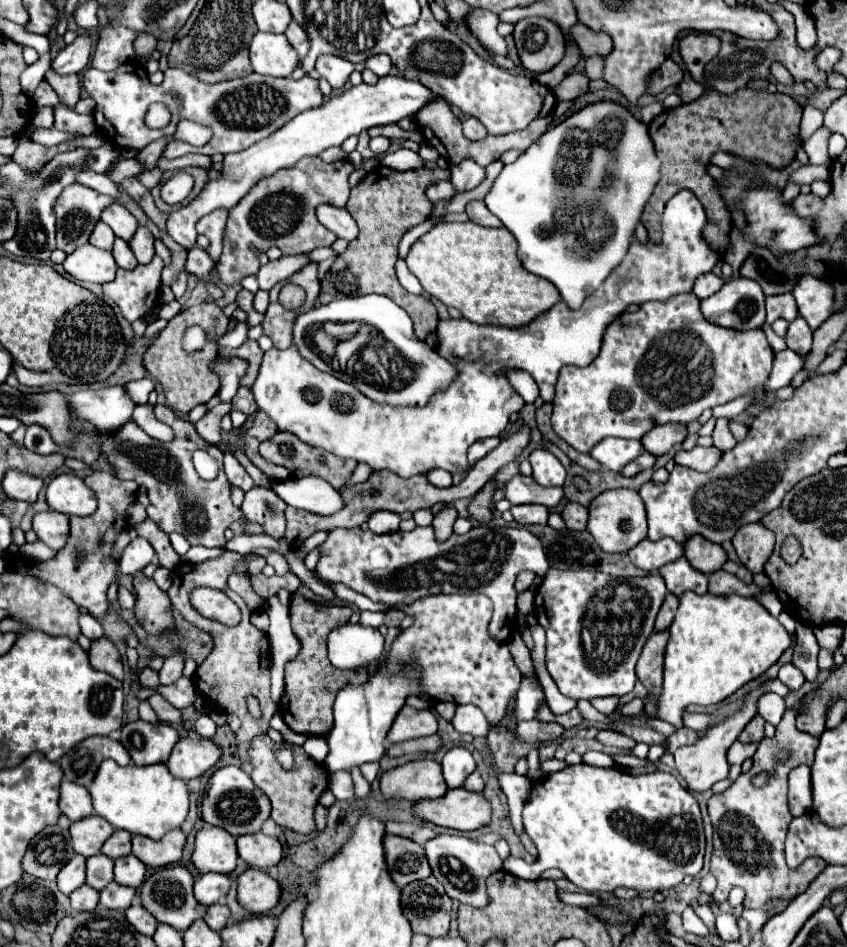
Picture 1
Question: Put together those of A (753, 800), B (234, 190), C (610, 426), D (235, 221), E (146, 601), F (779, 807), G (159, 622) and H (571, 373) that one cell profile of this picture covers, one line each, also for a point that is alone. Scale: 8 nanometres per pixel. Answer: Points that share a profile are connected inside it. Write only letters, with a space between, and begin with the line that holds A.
A F
B
C H
D
E G

